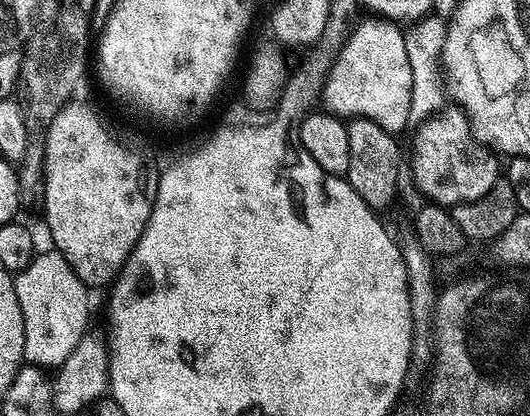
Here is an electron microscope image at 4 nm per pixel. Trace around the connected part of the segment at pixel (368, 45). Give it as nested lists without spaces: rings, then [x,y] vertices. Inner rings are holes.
[[[366,18],[363,22],[355,23],[352,34],[348,38],[348,42],[344,42],[344,50],[340,50],[340,54],[336,58],[336,62],[332,66],[332,70],[326,75],[326,90],[324,93],[324,104],[329,111],[333,112],[339,118],[353,118],[363,116],[372,122],[376,122],[376,126],[384,126],[384,130],[395,134],[401,134],[405,128],[408,128],[410,119],[408,118],[408,110],[412,106],[412,66],[408,66],[408,50],[406,49],[406,32],[403,31],[397,23],[391,20],[383,20],[381,18]]]

